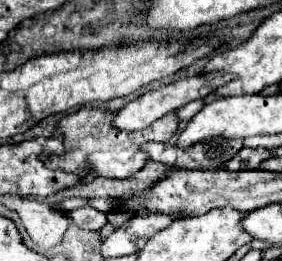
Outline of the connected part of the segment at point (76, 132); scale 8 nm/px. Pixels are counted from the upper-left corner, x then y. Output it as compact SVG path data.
M80 108L78 112L66 116L60 122L60 134L64 136L66 152L56 156L56 166L64 172L74 172L74 174L84 176L86 174L84 166L88 160L92 166L90 174L94 174L94 176L130 178L138 170L142 170L148 162L148 154L142 154L142 150L140 150L142 144L146 144L150 140L168 142L178 132L176 114L168 114L168 116L164 116L162 122L154 122L146 130L138 130L138 132L118 130L116 126L112 126L112 118L114 118L114 112L110 112L106 108Z

